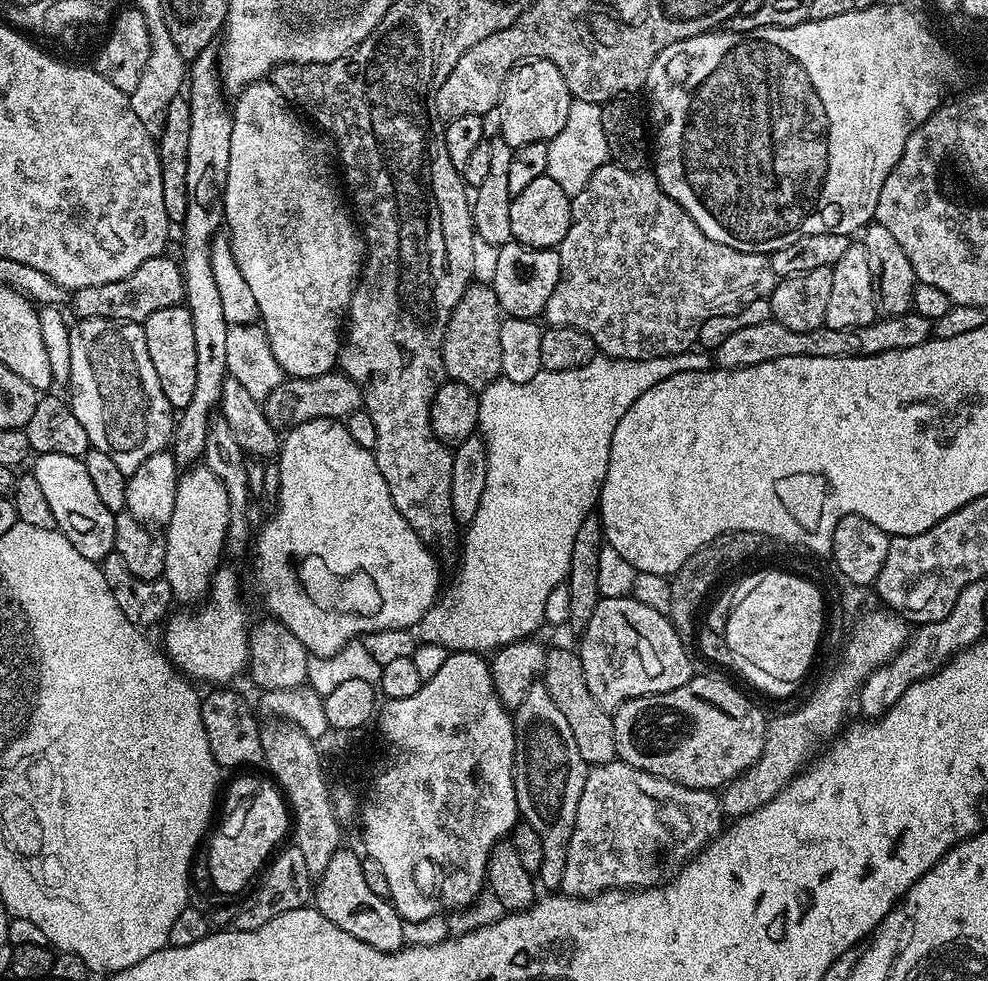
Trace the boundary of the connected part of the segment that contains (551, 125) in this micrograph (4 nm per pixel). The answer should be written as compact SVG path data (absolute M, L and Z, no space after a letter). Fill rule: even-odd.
M528 58L517 63L508 73L504 80L504 89L500 91L498 105L498 113L500 112L499 139L506 141L513 149L518 146L527 146L529 142L552 140L562 131L562 126L566 126L566 114L570 114L572 101L572 95L568 92L566 82L562 78L562 70L558 70L558 66L554 66L554 62L539 58Z

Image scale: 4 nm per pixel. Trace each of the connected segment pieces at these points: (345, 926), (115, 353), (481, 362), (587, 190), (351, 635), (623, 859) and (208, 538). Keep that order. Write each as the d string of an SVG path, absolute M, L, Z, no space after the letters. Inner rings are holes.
M341 850L330 858L326 870L322 870L315 881L314 906L323 916L330 918L338 930L346 930L346 934L358 938L358 942L374 946L374 950L398 952L405 947L402 936L404 921L392 907L391 900L370 890L366 877L362 875L362 859L359 855Z
M77 319L71 325L70 378L67 387L72 388L70 403L74 418L82 422L89 445L107 454L118 470L131 474L146 458L169 447L174 431L174 410L162 394L162 382L158 382L158 370L150 362L150 350L146 350L146 334L143 324L125 324L123 320Z
M472 282L462 294L462 298L458 298L458 306L454 306L454 310L450 314L450 322L446 326L440 353L447 379L457 380L462 382L462 386L470 386L477 390L483 390L487 384L501 379L501 319L500 303L491 283Z
M606 163L586 182L586 186L578 195L571 197L572 202L572 225L570 230L566 230L566 238L562 238L559 246L560 254L560 277L558 286L554 286L554 294L550 294L550 302L546 302L542 316L548 319L547 323L553 328L573 328L582 330L596 344L597 349L603 355L611 356L614 360L649 360L659 356L673 356L679 352L687 352L700 339L700 327L706 318L718 318L718 314L734 314L740 312L750 302L767 300L771 297L773 290L776 289L778 277L772 269L772 261L763 252L743 252L734 250L730 246L722 246L722 242L714 242L714 238L706 238L702 230L660 188L660 183L656 181L655 175L651 171L641 170L631 172L625 168L619 168L614 163Z
M314 418L310 422L302 422L302 426L287 429L283 433L278 461L281 468L281 490L278 497L280 513L273 520L266 521L261 532L259 529L255 533L256 557L252 560L253 566L256 567L256 576L260 579L260 588L264 591L264 604L272 611L269 613L281 624L285 624L294 634L294 638L298 638L298 642L302 642L302 646L313 656L336 655L347 646L349 641L363 638L369 632L395 628L415 629L419 620L438 600L438 593L441 591L440 564L432 553L435 551L430 550L429 545L425 544L406 522L406 518L402 518L402 514L398 514L398 510L390 506L386 478L382 478L378 470L373 449L358 446L358 442L350 438L347 423L330 418Z
M617 758L608 764L598 764L589 767L586 786L582 786L582 798L578 798L578 814L576 815L576 825L572 828L570 842L568 843L568 857L566 858L566 870L560 883L559 891L565 896L579 896L587 898L598 896L602 892L613 890L639 890L641 888L654 888L677 876L680 869L688 863L692 857L697 856L705 846L719 836L725 827L726 817L722 807L722 800L715 791L702 788L687 788L681 784L675 784L669 780L663 780L661 776L655 776L649 772L638 770L634 766L625 764L623 760Z
M204 466L189 467L179 477L174 514L170 514L170 522L166 525L163 537L166 566L162 578L170 586L173 597L179 603L181 600L184 606L203 601L208 595L208 589L212 587L212 575L221 567L220 555L226 552L228 539L226 488Z

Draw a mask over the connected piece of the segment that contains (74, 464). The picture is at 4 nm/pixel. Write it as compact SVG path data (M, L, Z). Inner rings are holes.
M39 454L31 461L30 474L34 478L38 478L38 486L42 486L46 502L50 502L50 511L54 514L56 528L68 539L70 546L74 546L74 550L78 550L78 554L82 554L82 558L103 562L114 550L116 513L106 510L106 505L98 499L98 493L94 491L83 459L70 454Z

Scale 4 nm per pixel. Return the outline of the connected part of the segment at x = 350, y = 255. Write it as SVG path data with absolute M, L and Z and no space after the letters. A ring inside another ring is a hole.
M267 79L255 80L253 84L247 84L238 93L235 100L234 107L231 109L230 174L226 174L223 227L226 229L226 235L232 247L234 262L238 262L238 270L242 270L242 278L246 278L246 286L250 286L250 290L254 293L254 302L258 302L259 323L262 325L265 334L268 335L270 350L273 351L274 358L277 359L283 375L288 378L293 376L301 376L302 378L321 376L337 367L342 347L342 325L346 320L348 304L352 300L352 291L355 290L356 281L360 278L366 255L366 241L353 213L350 211L349 205L346 203L345 197L344 200L340 197L342 184L338 179L337 169L336 172L332 169L334 152L329 141L319 131L316 131L317 133L311 132L307 128L309 125L298 115L297 109L291 107L287 98Z

